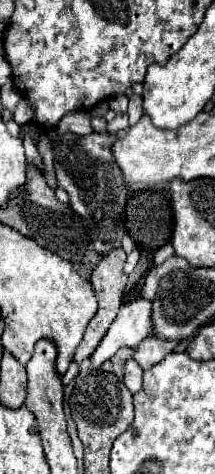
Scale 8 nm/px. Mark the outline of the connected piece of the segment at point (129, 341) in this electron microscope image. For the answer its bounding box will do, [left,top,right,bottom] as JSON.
[93,299,153,367]

